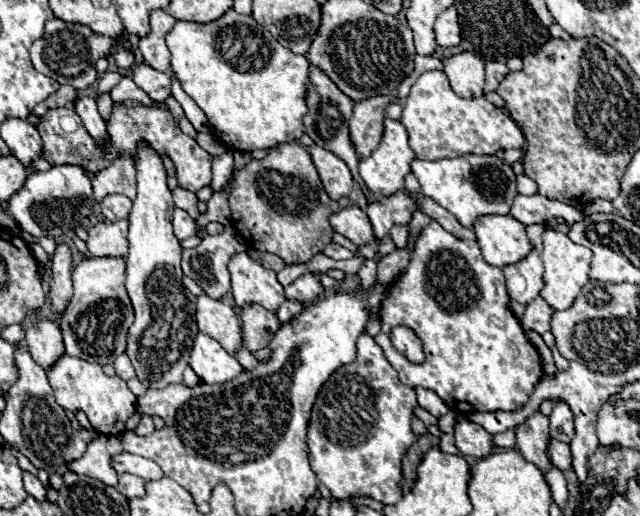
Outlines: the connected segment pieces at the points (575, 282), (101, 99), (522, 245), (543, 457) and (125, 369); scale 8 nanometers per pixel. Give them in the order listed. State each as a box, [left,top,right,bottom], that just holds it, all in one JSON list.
[[540,230,592,310],[98,94,112,122],[474,216,532,266],[516,412,552,472],[114,354,136,380]]

